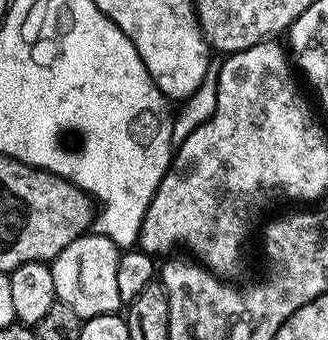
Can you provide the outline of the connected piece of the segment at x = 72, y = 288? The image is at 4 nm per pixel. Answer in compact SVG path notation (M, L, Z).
M96 231L84 233L79 239L67 243L67 247L63 247L63 251L59 251L59 255L53 258L49 265L51 279L55 281L57 301L62 305L71 307L71 311L75 311L83 319L94 317L95 315L107 315L108 313L118 312L123 305L123 302L119 299L119 290L117 290L115 284L115 267L119 263L120 258L121 253L117 245L111 243L111 239L107 239Z

